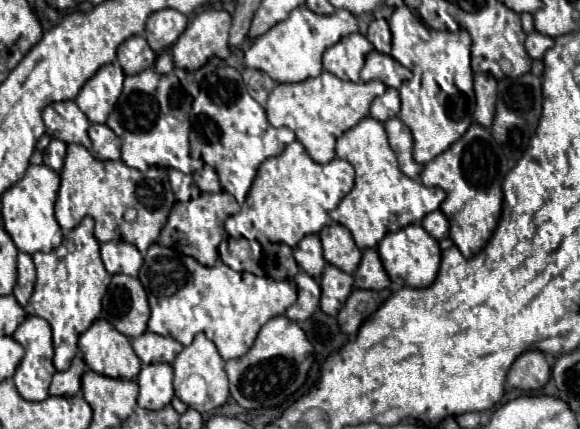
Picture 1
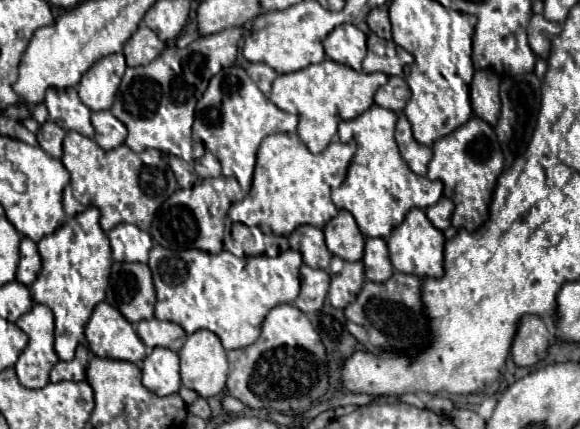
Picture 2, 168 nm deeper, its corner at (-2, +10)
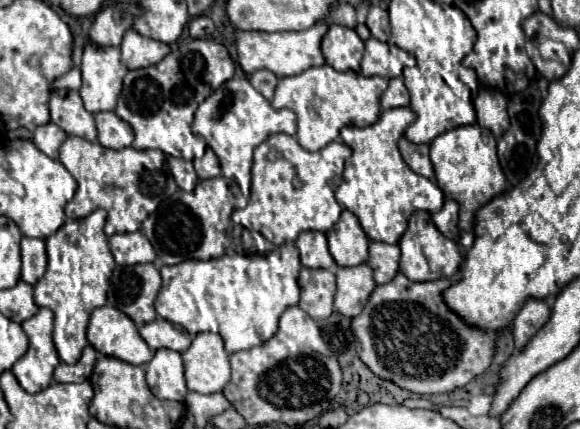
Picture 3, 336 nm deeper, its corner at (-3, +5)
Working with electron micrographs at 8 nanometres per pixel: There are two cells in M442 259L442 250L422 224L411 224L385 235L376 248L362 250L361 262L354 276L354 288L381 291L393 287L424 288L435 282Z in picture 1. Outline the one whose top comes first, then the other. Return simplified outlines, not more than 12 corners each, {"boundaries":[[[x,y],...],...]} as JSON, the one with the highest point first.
{"boundaries":[[[422,224],[377,244],[393,289],[435,282],[442,250]],[[376,248],[362,250],[356,289],[392,287]]]}

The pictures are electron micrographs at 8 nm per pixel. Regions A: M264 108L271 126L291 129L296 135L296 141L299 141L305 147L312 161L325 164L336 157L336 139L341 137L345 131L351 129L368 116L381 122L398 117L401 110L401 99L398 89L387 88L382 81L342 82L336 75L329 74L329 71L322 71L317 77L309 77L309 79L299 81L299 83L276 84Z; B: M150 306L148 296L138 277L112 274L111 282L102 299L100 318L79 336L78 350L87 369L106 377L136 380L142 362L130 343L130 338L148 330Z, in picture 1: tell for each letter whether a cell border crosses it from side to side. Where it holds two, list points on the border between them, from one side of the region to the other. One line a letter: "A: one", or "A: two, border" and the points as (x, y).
A: two, border (387, 89), (370, 103), (370, 115)
B: two, border (100, 318), (108, 320), (129, 338)

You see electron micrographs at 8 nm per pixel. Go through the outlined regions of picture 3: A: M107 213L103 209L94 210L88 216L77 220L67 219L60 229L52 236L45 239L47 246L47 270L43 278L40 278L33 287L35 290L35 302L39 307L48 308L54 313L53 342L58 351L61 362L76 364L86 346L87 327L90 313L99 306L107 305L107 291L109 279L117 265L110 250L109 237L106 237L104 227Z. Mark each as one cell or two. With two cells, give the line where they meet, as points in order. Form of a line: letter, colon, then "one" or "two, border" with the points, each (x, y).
A: one

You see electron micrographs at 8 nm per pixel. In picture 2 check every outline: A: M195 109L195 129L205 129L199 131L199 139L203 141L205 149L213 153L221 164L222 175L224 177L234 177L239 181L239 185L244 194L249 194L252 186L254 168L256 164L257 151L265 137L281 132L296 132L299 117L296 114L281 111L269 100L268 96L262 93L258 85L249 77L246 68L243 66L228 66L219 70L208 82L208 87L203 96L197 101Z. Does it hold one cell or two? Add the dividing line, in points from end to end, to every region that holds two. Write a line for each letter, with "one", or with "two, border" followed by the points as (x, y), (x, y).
A: one

